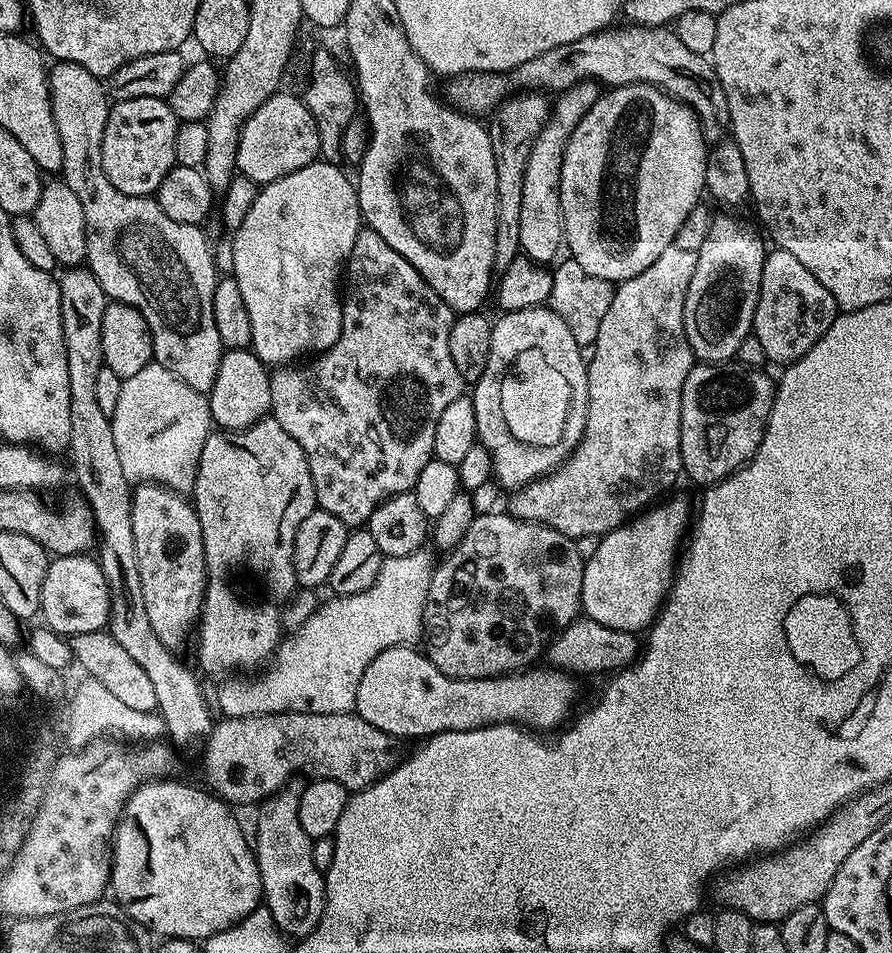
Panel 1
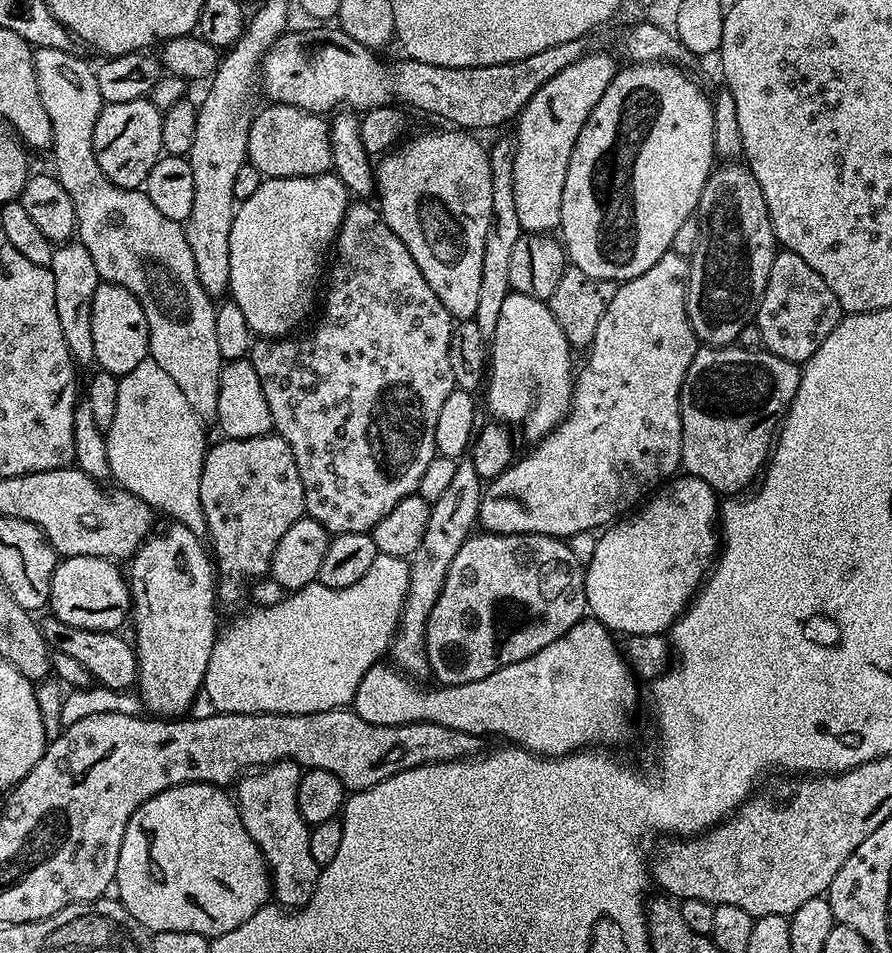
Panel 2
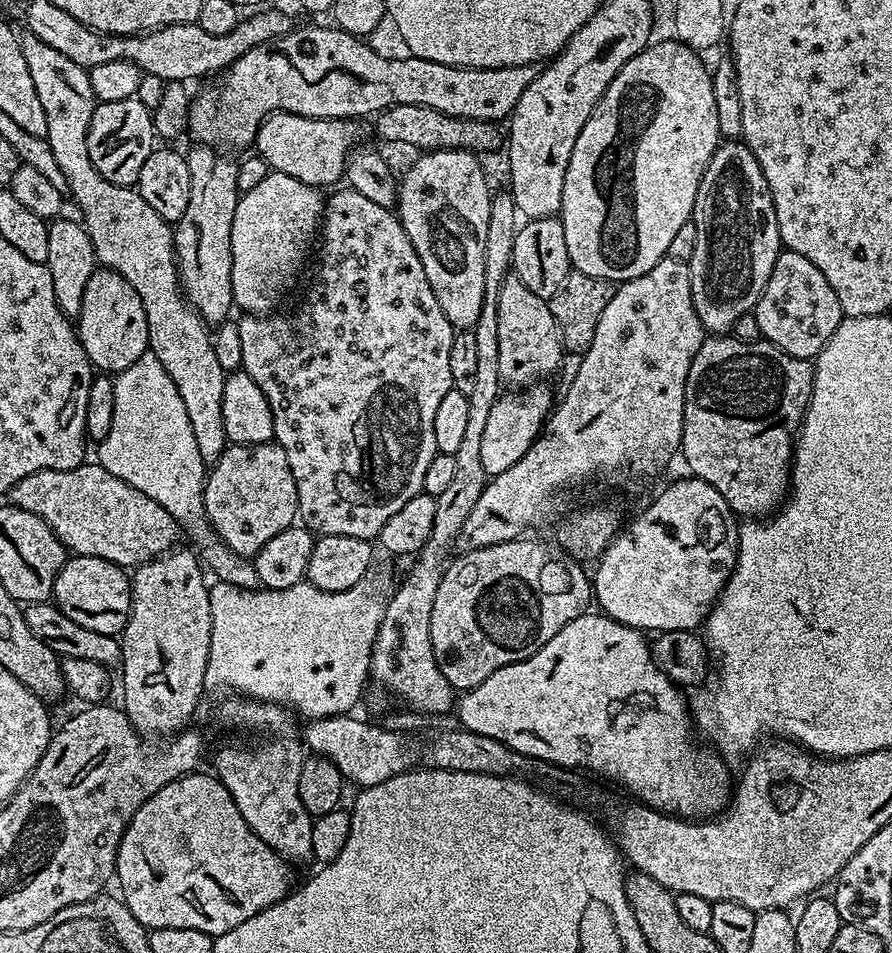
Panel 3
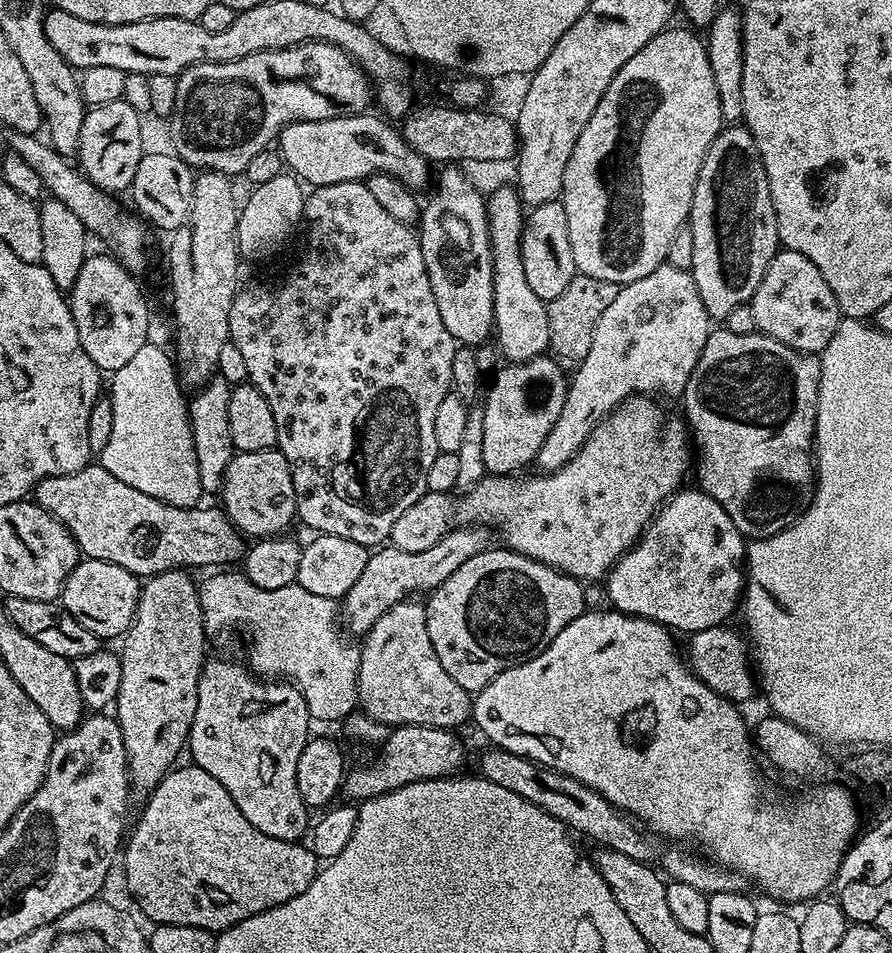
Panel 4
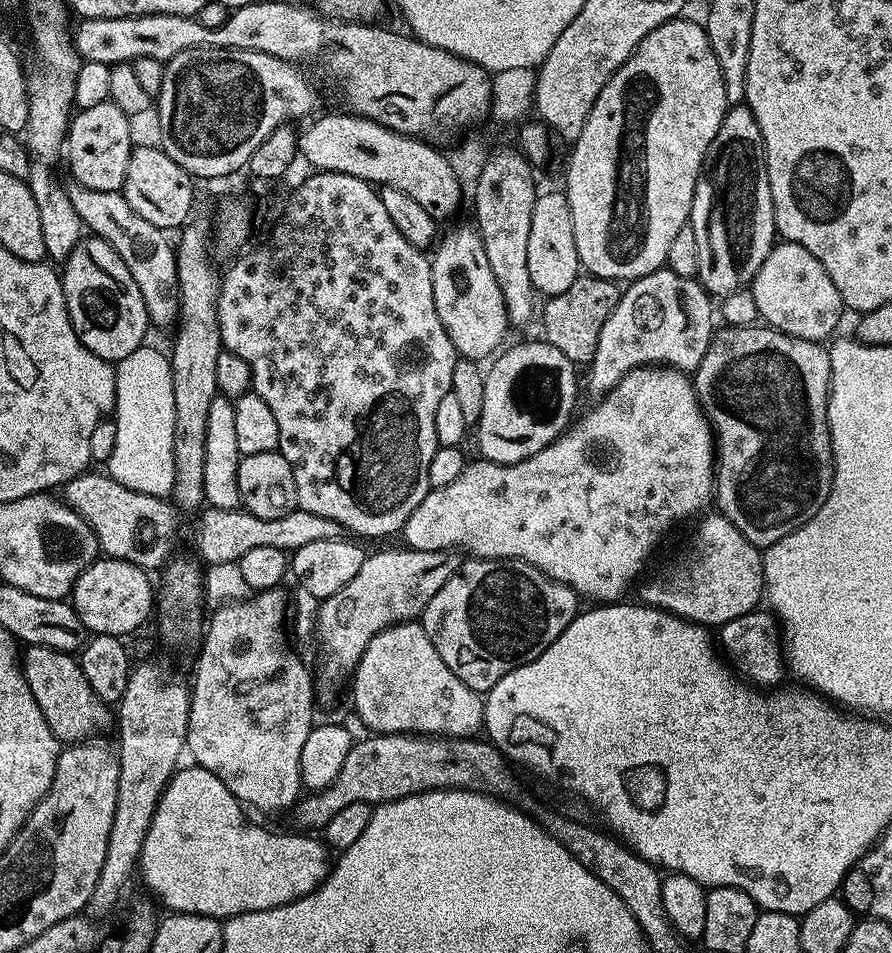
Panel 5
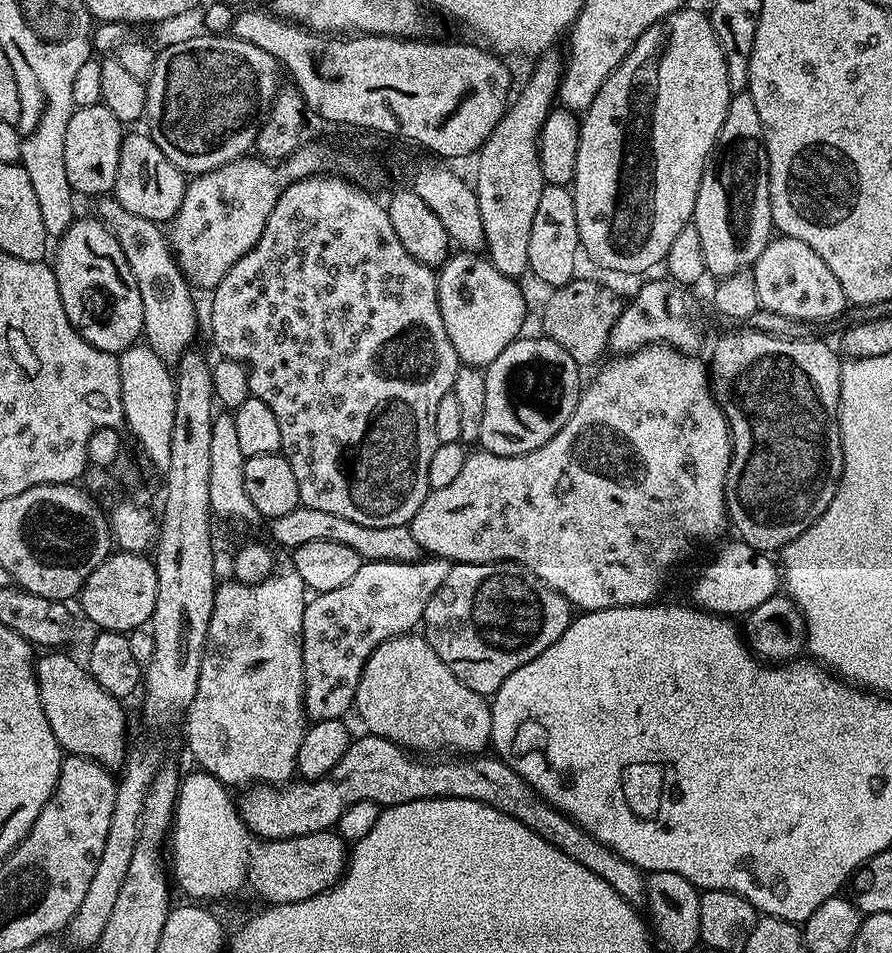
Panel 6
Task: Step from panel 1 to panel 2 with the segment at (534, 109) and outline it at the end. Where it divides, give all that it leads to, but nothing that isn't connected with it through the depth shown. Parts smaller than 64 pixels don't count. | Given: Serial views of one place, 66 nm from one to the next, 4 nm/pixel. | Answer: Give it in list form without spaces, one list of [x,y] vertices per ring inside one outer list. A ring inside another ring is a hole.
[[[511,139],[500,140],[491,145],[488,153],[490,174],[492,175],[492,221],[490,230],[486,230],[486,246],[482,250],[482,286],[478,290],[478,310],[474,319],[478,322],[478,330],[482,330],[482,338],[491,341],[494,326],[498,326],[498,310],[502,310],[502,302],[506,302],[510,286],[510,257],[514,255],[514,245],[522,234],[518,213],[514,207],[514,158],[516,146]]]

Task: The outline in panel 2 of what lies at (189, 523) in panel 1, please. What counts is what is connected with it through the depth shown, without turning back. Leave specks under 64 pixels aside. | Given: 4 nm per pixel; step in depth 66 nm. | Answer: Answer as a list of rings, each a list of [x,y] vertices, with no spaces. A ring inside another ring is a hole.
[[[175,522],[169,528],[153,531],[131,557],[132,569],[127,569],[128,591],[132,594],[131,617],[136,618],[136,675],[138,699],[156,718],[180,718],[200,696],[204,687],[204,675],[211,651],[218,637],[216,630],[216,604],[218,605],[218,576],[210,559],[205,541],[195,536],[186,526]]]

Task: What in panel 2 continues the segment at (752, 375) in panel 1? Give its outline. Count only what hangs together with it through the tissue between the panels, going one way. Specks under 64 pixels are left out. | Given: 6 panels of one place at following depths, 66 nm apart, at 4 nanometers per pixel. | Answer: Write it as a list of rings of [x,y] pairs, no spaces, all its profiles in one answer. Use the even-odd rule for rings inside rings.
[[[707,346],[697,347],[696,353],[694,354],[694,362],[690,362],[690,370],[686,370],[686,378],[682,382],[682,390],[680,391],[680,421],[682,422],[682,450],[680,451],[680,463],[683,471],[687,473],[687,475],[702,478],[702,482],[706,482],[711,488],[715,488],[717,493],[743,493],[745,491],[743,488],[746,487],[752,479],[755,481],[757,477],[761,475],[762,469],[769,459],[770,453],[774,447],[774,437],[777,435],[784,415],[788,412],[788,407],[792,405],[792,399],[798,390],[801,371],[801,365],[790,362],[786,358],[778,358],[766,350],[755,352],[754,350],[746,350],[739,346],[729,346],[726,348],[709,348]]]

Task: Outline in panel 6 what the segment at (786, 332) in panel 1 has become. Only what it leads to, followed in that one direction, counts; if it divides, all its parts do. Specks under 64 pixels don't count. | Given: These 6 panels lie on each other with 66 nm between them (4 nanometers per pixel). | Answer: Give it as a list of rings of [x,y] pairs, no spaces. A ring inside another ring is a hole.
[[[777,235],[768,241],[766,250],[758,254],[755,264],[750,269],[754,278],[754,290],[758,290],[758,302],[765,312],[782,314],[790,321],[804,324],[824,324],[842,315],[844,308],[849,307],[846,294],[842,294],[842,286],[838,286],[838,278],[834,273],[806,246],[806,242],[798,242],[798,238]]]

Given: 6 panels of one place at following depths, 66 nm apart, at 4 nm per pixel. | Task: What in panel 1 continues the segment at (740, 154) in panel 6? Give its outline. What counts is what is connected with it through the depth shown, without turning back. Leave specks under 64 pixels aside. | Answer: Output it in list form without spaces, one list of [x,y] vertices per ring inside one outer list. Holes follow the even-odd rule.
[[[736,216],[711,217],[710,232],[702,250],[696,253],[694,278],[690,278],[684,299],[684,329],[697,361],[731,361],[752,332],[766,255],[765,237],[757,232]]]

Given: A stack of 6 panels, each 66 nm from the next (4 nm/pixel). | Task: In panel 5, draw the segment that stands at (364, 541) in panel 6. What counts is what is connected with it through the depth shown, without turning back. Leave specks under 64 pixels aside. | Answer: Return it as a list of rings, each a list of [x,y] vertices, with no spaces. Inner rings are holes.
[[[208,506],[204,510],[205,512],[196,520],[192,540],[196,543],[197,554],[195,555],[205,565],[239,562],[242,554],[255,550],[258,546],[274,546],[274,550],[291,554],[310,542],[339,540],[342,536],[342,529],[338,522],[330,518],[322,518],[320,514],[310,514],[310,510],[302,510],[300,507],[296,507],[290,514],[282,514],[282,518],[270,520],[262,520],[249,512],[235,508]]]

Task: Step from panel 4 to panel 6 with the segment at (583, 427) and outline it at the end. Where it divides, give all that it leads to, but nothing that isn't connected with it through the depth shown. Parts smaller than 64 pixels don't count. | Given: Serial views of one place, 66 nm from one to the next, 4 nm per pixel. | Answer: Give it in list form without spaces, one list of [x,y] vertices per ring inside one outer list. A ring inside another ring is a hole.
[[[671,278],[652,280],[636,292],[632,301],[620,310],[618,322],[610,334],[609,349],[616,354],[637,352],[647,344],[668,344],[685,354],[696,354],[700,348],[700,324],[696,321],[696,304],[687,287]]]

